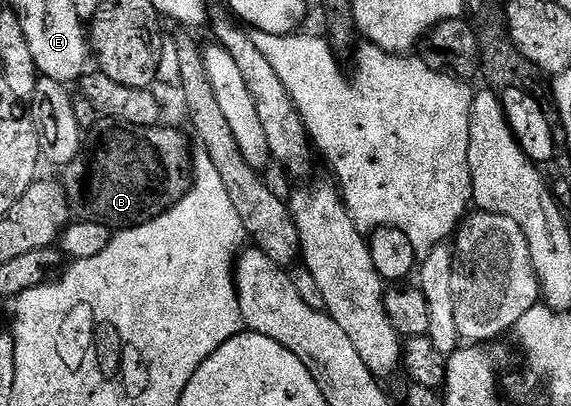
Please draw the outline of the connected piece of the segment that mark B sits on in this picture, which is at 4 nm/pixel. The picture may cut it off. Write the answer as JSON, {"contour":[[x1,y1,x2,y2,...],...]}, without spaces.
{"contour":[[98,121,98,124,96,124,91,131,89,128,88,134,85,136,82,144,81,151,79,151,78,156,64,168,61,175,60,182,62,188,66,191,66,200,70,203,71,212,73,212,79,220,103,223,106,227,111,229,139,227,145,223,151,223,153,219,160,217,165,211,170,210,171,207,174,207,186,196,192,182,192,146,190,147,189,141,174,127,165,127,165,125,141,127,140,125,128,125,127,123]]}

